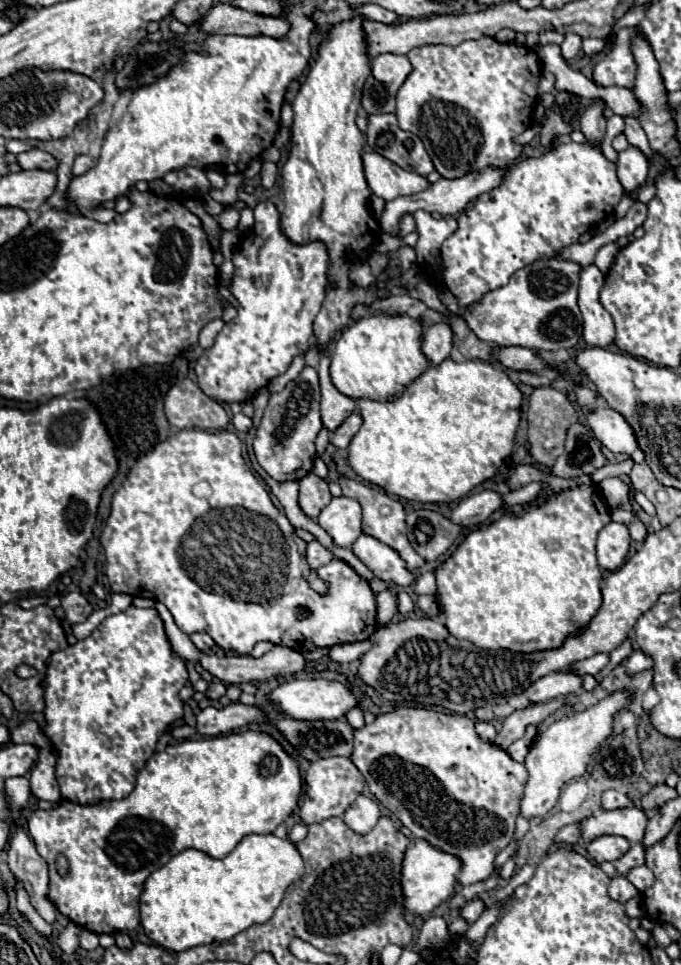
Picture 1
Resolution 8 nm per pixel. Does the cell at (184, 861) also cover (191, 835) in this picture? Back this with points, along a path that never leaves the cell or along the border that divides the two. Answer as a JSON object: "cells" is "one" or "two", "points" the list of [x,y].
{"cells":"two","points":[[141,895],[147,878],[155,870],[165,866],[179,852],[194,848],[208,854],[211,858],[221,859],[228,856],[246,836]]}

